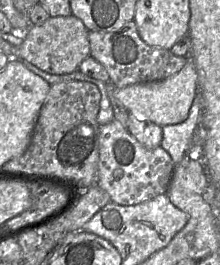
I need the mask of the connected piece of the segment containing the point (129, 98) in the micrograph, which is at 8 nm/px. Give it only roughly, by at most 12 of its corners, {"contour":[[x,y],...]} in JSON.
{"contour":[[191,57],[163,80],[114,88],[114,98],[159,126],[185,121],[197,94]]}

